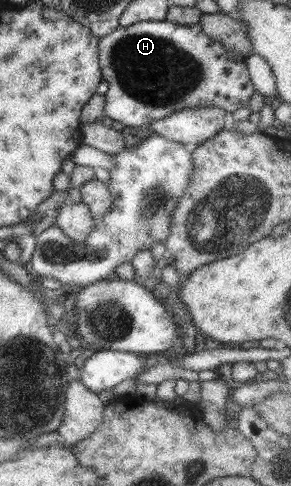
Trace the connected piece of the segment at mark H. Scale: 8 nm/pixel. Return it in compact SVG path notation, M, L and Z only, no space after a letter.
M164 18L162 21L138 21L127 27L118 26L98 39L97 59L101 80L108 85L104 94L105 116L132 128L148 125L182 108L214 106L225 112L234 112L246 107L246 102L254 94L244 56L241 55L240 59L238 54L236 60L228 58L228 50L222 47L222 43L202 33L198 23L181 25Z

